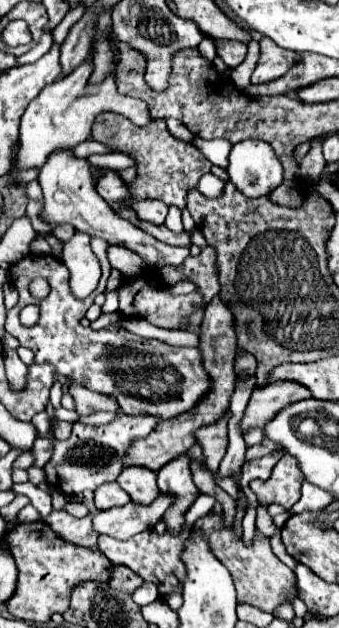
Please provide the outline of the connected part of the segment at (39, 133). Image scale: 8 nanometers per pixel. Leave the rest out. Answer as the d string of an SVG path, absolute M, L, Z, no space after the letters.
M88 57L86 63L82 63L76 71L72 71L64 79L54 81L52 85L46 85L40 91L40 95L28 105L20 123L20 149L16 155L18 171L40 169L50 153L62 149L74 149L78 143L86 141L94 117L102 111L120 113L128 117L134 125L148 125L152 121L152 117L148 115L148 105L144 101L134 97L124 97L116 91L116 83L112 75L104 79L100 85L88 85L90 73L92 73L92 61Z

